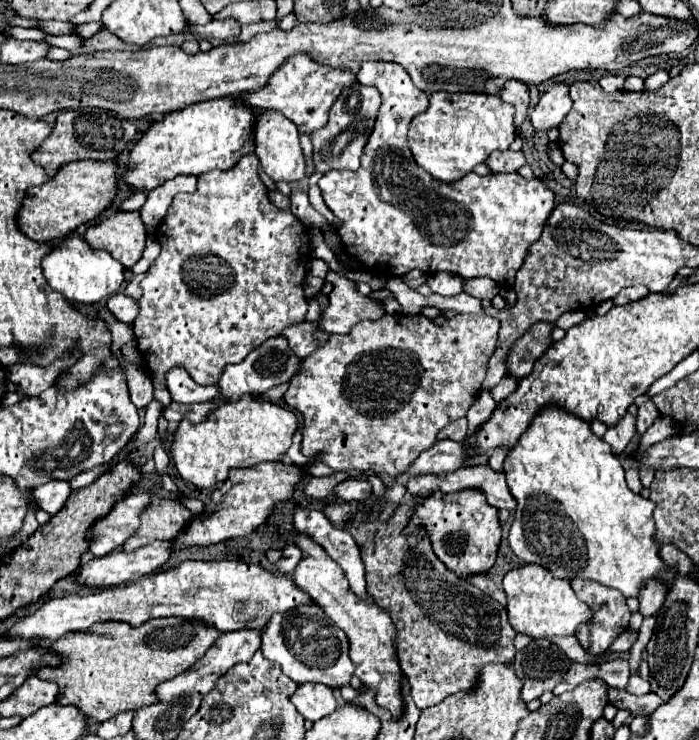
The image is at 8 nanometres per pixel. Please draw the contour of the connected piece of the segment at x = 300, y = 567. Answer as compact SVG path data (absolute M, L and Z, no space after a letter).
M298 531L294 545L298 549L302 549L302 561L296 565L296 569L292 573L294 585L298 589L302 589L304 593L308 593L310 599L346 633L346 637L350 641L350 659L356 667L356 671L354 671L356 677L364 685L376 689L376 703L380 707L386 707L392 713L392 717L398 719L404 711L404 703L402 703L402 695L400 695L402 669L398 665L398 657L396 657L396 651L392 645L392 641L396 637L392 619L378 605L356 597L356 593L350 591L346 575L336 565L336 561L316 541L310 541L310 537L306 537L306 533Z

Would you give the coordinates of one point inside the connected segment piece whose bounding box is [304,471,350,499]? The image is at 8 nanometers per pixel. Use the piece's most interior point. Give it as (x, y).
(318, 487)

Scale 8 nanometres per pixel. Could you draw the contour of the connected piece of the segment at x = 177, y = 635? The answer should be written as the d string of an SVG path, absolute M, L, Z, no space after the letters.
M182 617L154 619L138 627L110 621L92 625L82 633L68 633L54 641L48 649L62 653L62 657L66 657L66 665L58 665L58 669L38 669L34 675L54 681L60 687L58 705L74 705L84 715L94 713L86 717L102 723L116 713L154 705L158 701L156 687L162 681L184 673L202 659L206 649L212 647L220 635L220 631L196 619Z

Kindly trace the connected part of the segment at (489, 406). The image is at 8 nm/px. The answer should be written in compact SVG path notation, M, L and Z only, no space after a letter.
M482 391L478 393L478 397L474 399L474 405L468 409L466 419L468 419L468 433L476 433L480 429L480 425L486 423L486 419L492 417L496 409L494 399L490 397L490 391Z

